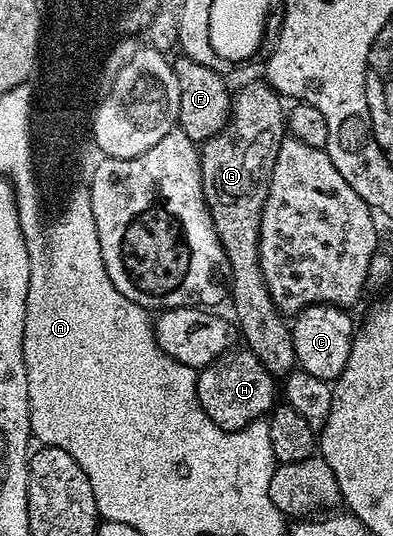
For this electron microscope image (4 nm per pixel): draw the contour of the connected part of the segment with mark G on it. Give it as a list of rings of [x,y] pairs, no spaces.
[[[260,82],[260,84],[248,84],[240,93],[238,91],[235,93],[228,125],[209,140],[203,141],[199,149],[202,190],[230,265],[230,304],[232,300],[232,308],[236,311],[234,324],[238,329],[239,339],[240,336],[244,339],[243,347],[252,352],[254,358],[258,358],[258,362],[262,362],[262,366],[266,366],[266,370],[274,378],[283,378],[297,367],[294,338],[289,321],[285,313],[274,306],[274,298],[270,298],[270,290],[260,269],[260,215],[266,202],[270,174],[278,158],[278,146],[285,138],[285,101],[270,85]]]

